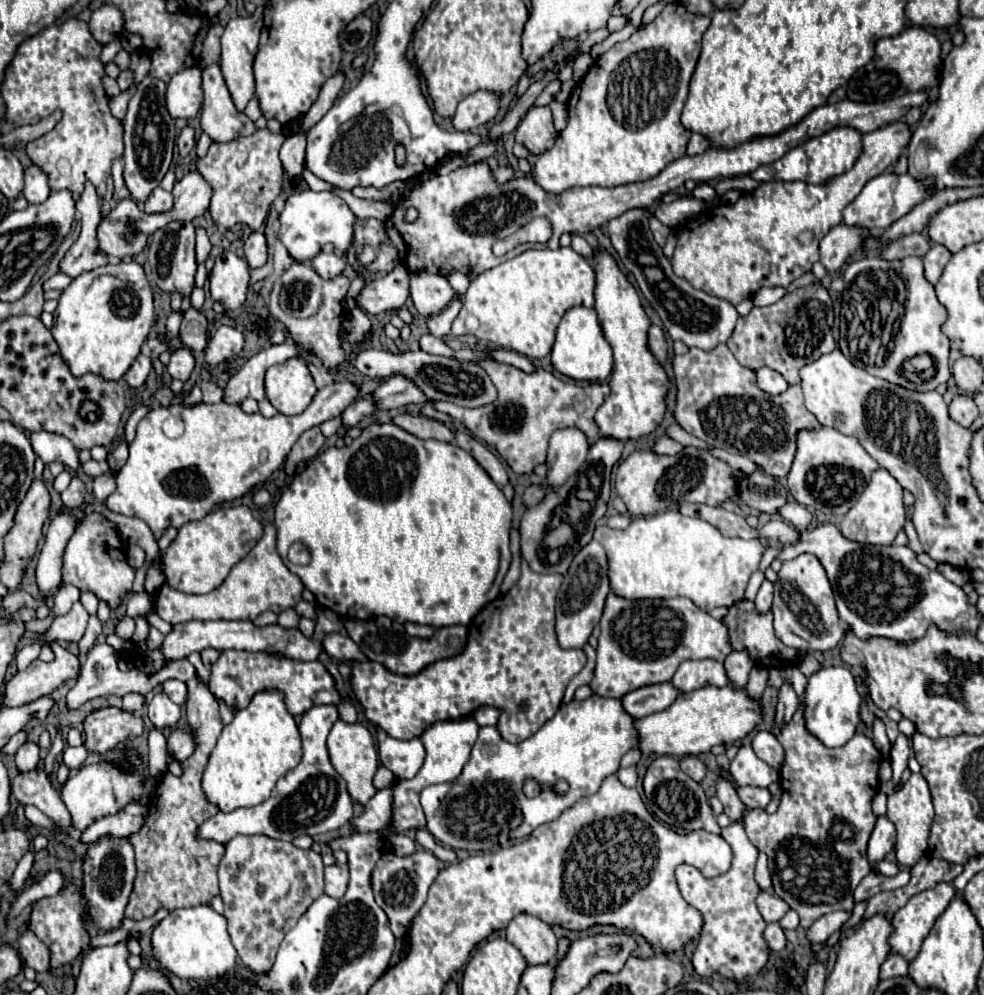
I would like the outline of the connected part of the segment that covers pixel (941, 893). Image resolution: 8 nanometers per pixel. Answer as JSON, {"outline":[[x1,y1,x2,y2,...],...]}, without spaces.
{"outline":[[940,882,940,884,936,884,934,888,928,888,928,890,920,892,920,894,916,894,916,896,912,896,912,898,908,900,908,904,906,904,904,908,900,908,900,910,892,916,892,920,890,920,890,924,892,924,892,934,890,934,890,938,888,938,890,954,900,954,900,956,904,956,908,962,914,960,914,958,918,956,918,952,920,952,920,946,922,946,924,938,928,936,930,928,934,926,936,918,948,908,948,904,954,900,954,896,956,896,956,890,954,890,954,886,948,884,948,882]]}

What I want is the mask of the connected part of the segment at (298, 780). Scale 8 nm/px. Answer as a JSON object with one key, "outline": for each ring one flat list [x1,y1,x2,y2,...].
{"outline":[[312,706,308,712,304,712,298,724,304,748,300,764,278,780,272,796,264,800,264,804,252,808,236,808,232,812,218,812,198,828,198,836,222,844,230,842,238,834,266,834,270,838,290,842,296,836,302,836,302,832,314,836,338,830,348,824,352,818,352,798,346,790,344,778,334,770,326,750,326,738,336,720,336,706]]}

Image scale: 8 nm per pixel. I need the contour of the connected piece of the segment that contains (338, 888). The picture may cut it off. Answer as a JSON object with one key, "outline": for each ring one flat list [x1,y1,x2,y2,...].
{"outline":[[326,866,324,868,324,884,326,884,326,894,332,898,342,898,346,888,348,888,348,872,342,870,340,866]]}

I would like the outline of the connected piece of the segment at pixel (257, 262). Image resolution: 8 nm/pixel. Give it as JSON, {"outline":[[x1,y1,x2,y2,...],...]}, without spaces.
{"outline":[[256,230,246,238,244,256,250,268,260,268,266,264,266,238,262,230]]}

